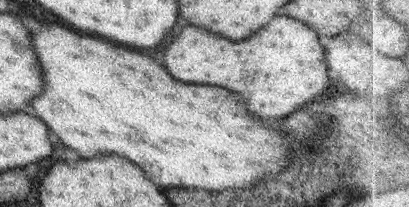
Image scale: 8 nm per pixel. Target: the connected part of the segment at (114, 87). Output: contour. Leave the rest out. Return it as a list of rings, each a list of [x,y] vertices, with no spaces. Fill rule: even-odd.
[[[41,22],[33,34],[33,48],[43,68],[45,86],[41,96],[31,100],[31,108],[35,116],[81,158],[119,154],[141,166],[157,186],[203,190],[245,188],[251,186],[251,182],[275,174],[283,166],[283,156],[289,150],[285,138],[281,140],[283,134],[265,128],[265,124],[253,116],[247,118],[245,102],[229,90],[177,82],[151,56],[119,48],[99,38],[79,36],[53,22]]]

